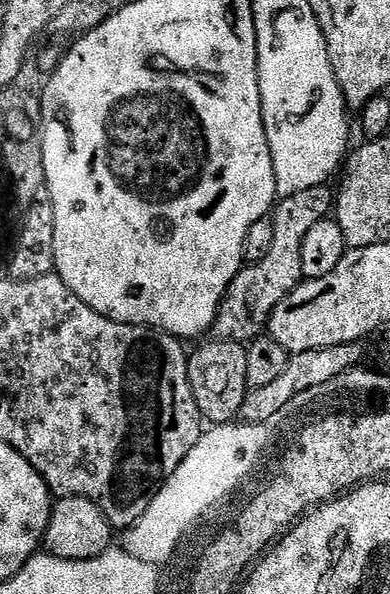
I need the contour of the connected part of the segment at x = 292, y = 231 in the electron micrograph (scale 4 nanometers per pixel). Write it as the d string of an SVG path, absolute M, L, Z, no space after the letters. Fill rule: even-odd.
M326 185L315 186L292 198L284 198L274 207L272 246L261 261L244 265L238 276L229 284L219 314L215 317L213 330L220 339L231 339L242 344L250 343L268 329L271 313L281 300L299 283L304 281L301 268L301 244L305 244L305 232L313 224L324 221L333 210L333 194ZM329 213L329 214L327 214ZM217 332L217 333L216 333Z

